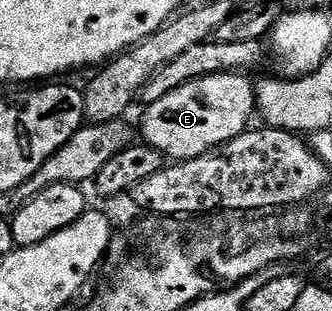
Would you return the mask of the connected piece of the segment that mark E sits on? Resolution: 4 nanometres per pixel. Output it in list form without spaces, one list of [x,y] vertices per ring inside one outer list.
[[[218,73],[169,91],[165,99],[157,99],[142,110],[142,140],[172,162],[200,157],[232,141],[248,128],[247,116],[257,109],[255,89],[245,78],[243,73]]]

